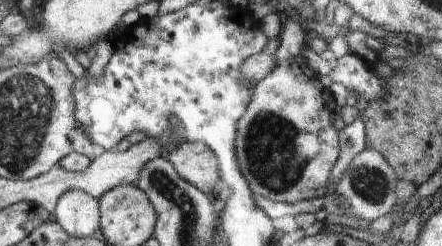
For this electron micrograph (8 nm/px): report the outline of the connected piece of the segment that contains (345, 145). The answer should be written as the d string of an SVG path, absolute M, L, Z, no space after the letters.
M360 116L353 123L346 124L343 129L338 131L340 142L340 153L333 169L330 172L331 185L341 179L339 175L345 171L345 167L351 165L353 157L367 148L366 131L363 119Z

